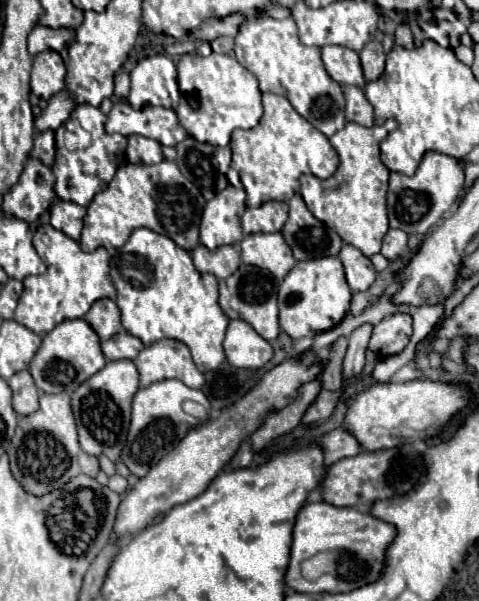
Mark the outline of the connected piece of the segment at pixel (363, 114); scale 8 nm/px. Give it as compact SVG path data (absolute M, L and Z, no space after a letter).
M346 85L344 87L344 97L346 97L346 119L354 121L364 127L374 125L374 109L368 103L364 91L360 87Z

